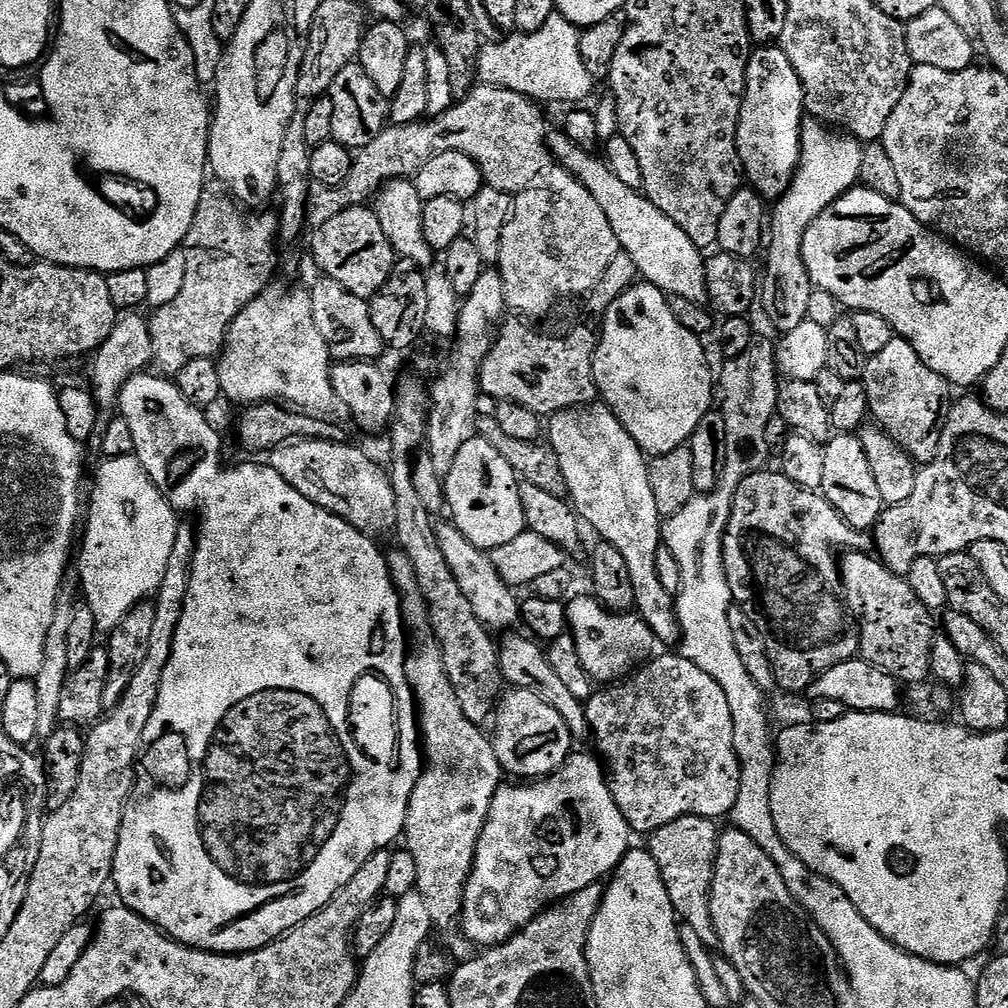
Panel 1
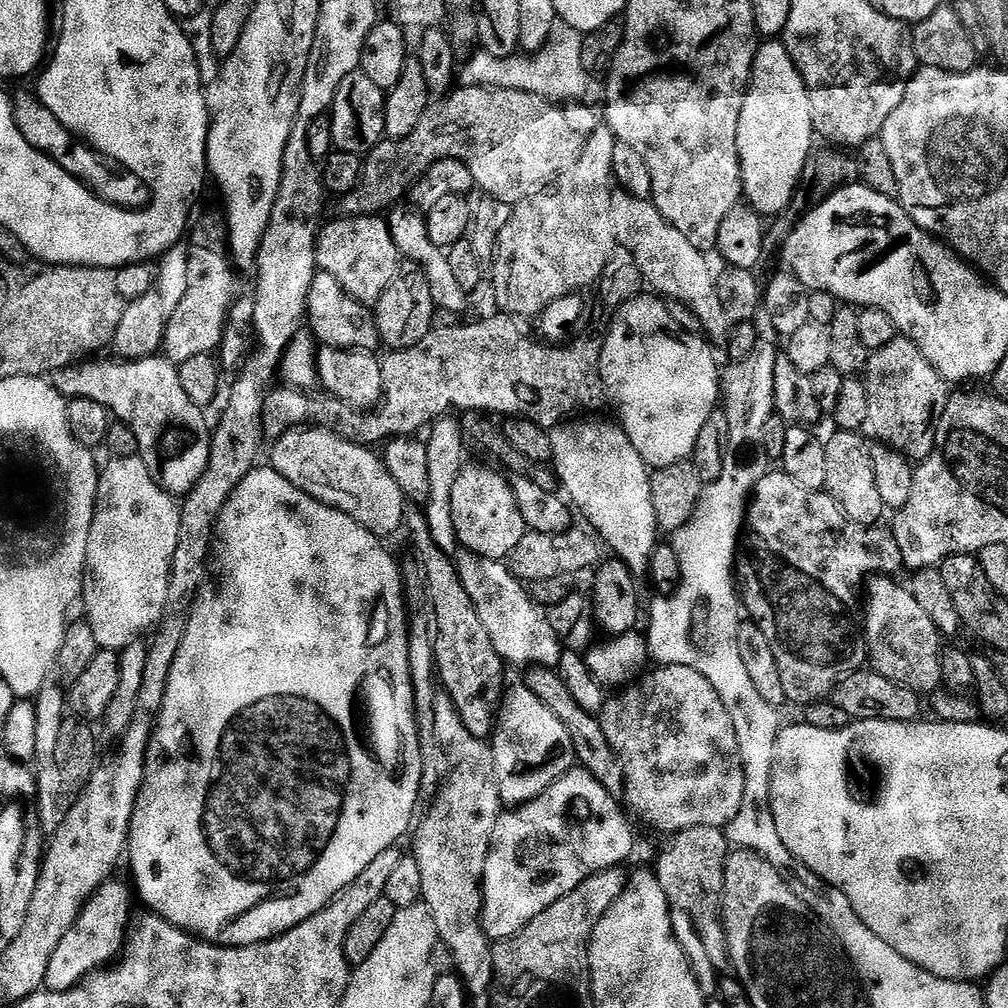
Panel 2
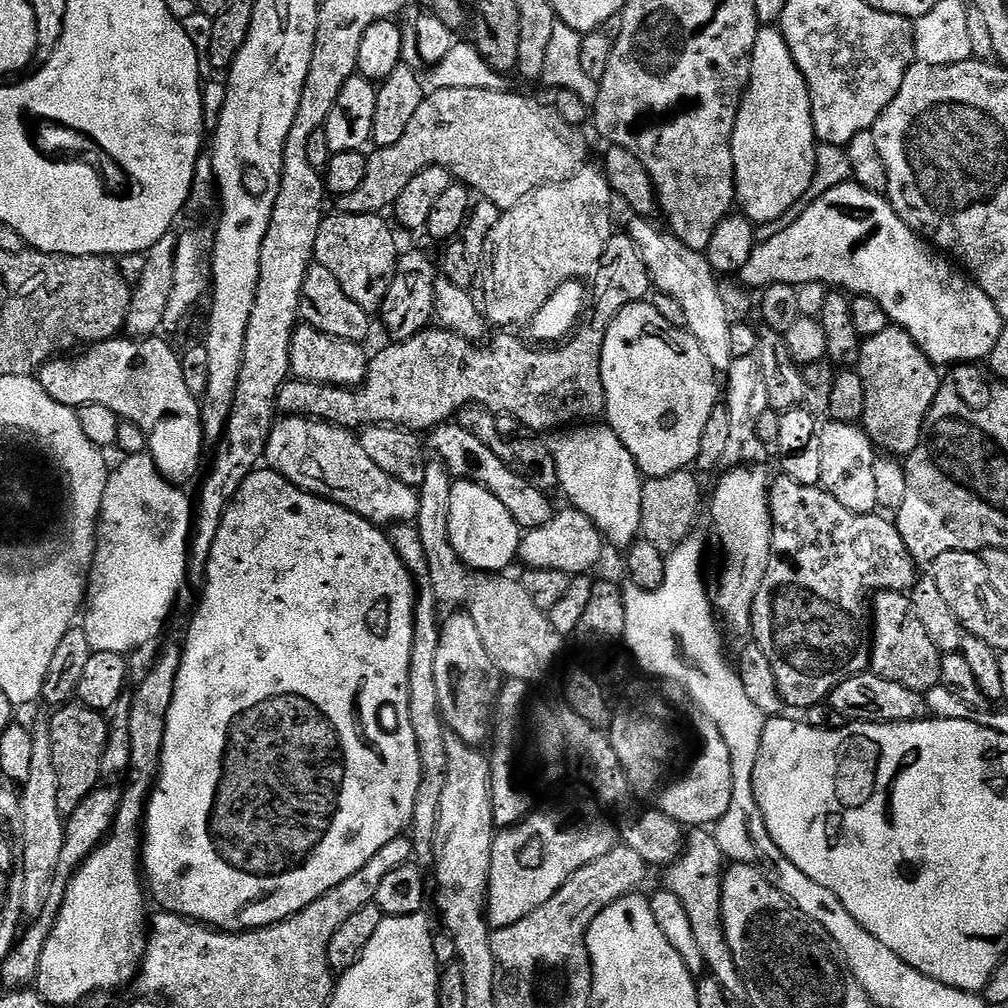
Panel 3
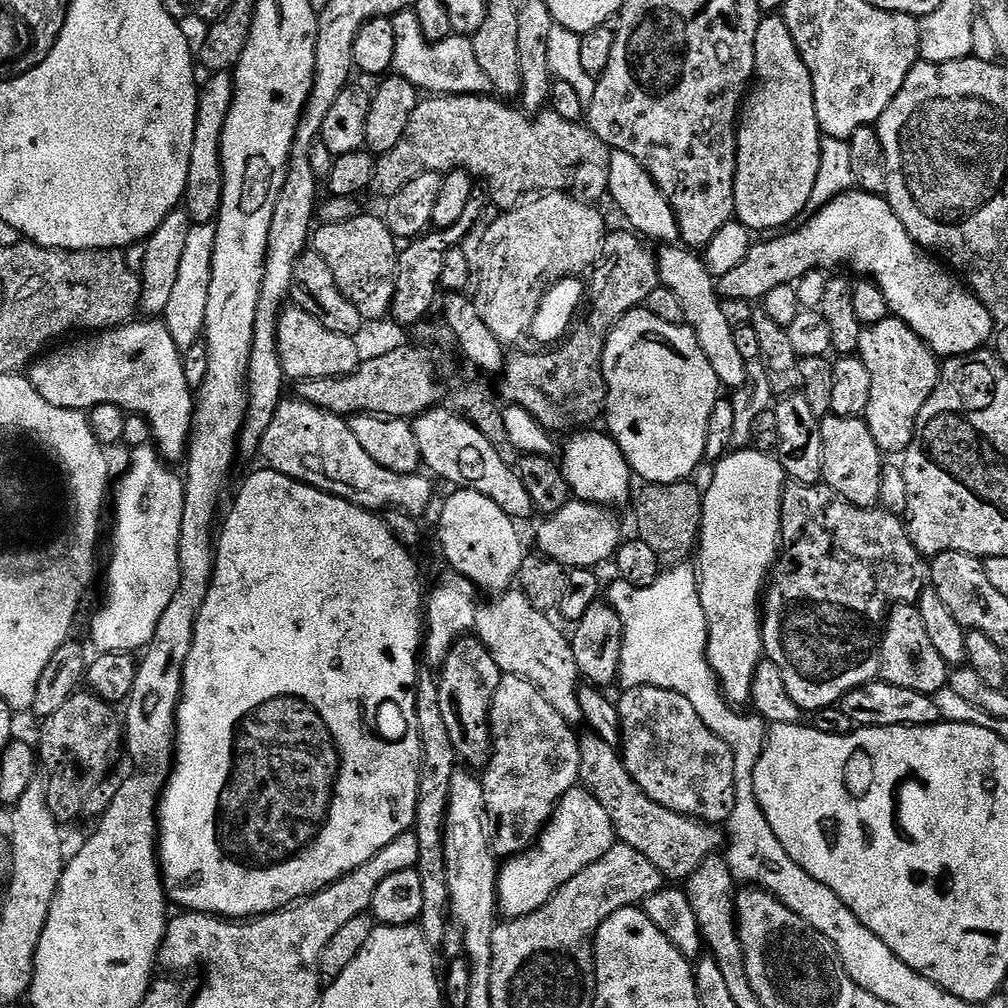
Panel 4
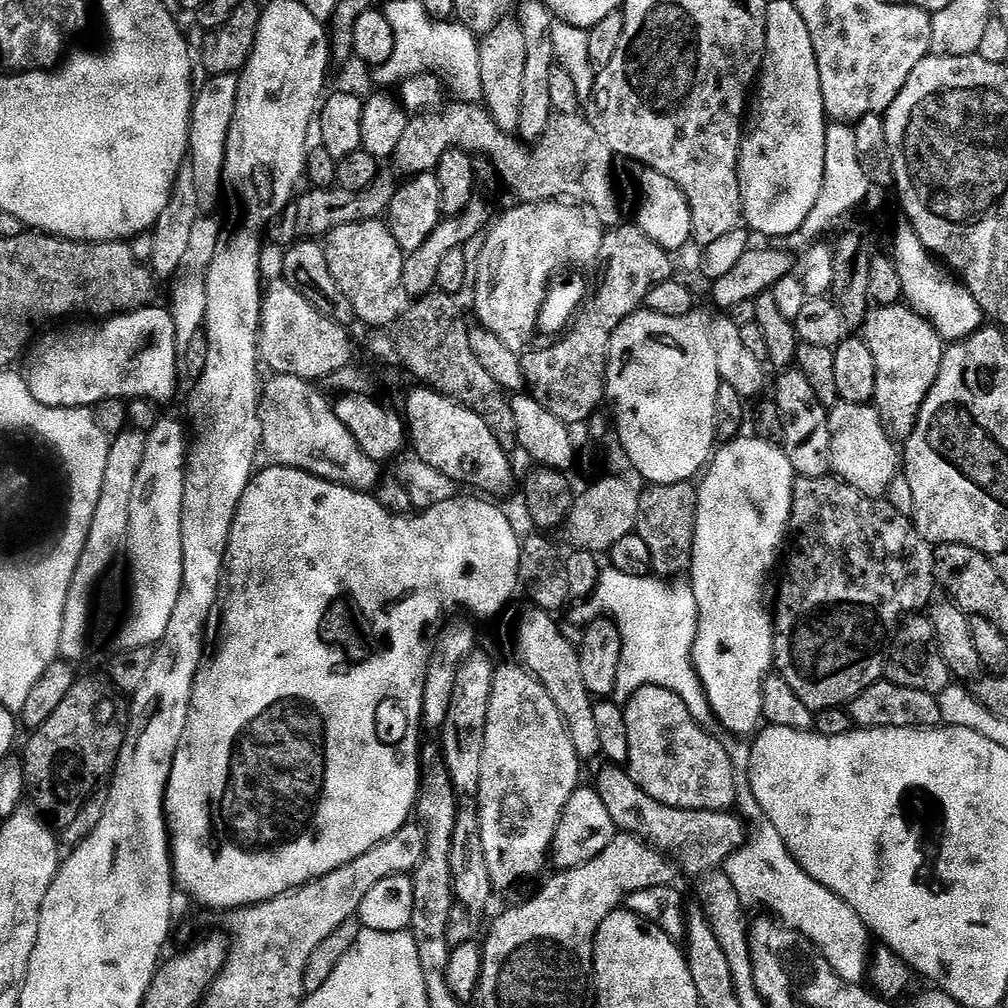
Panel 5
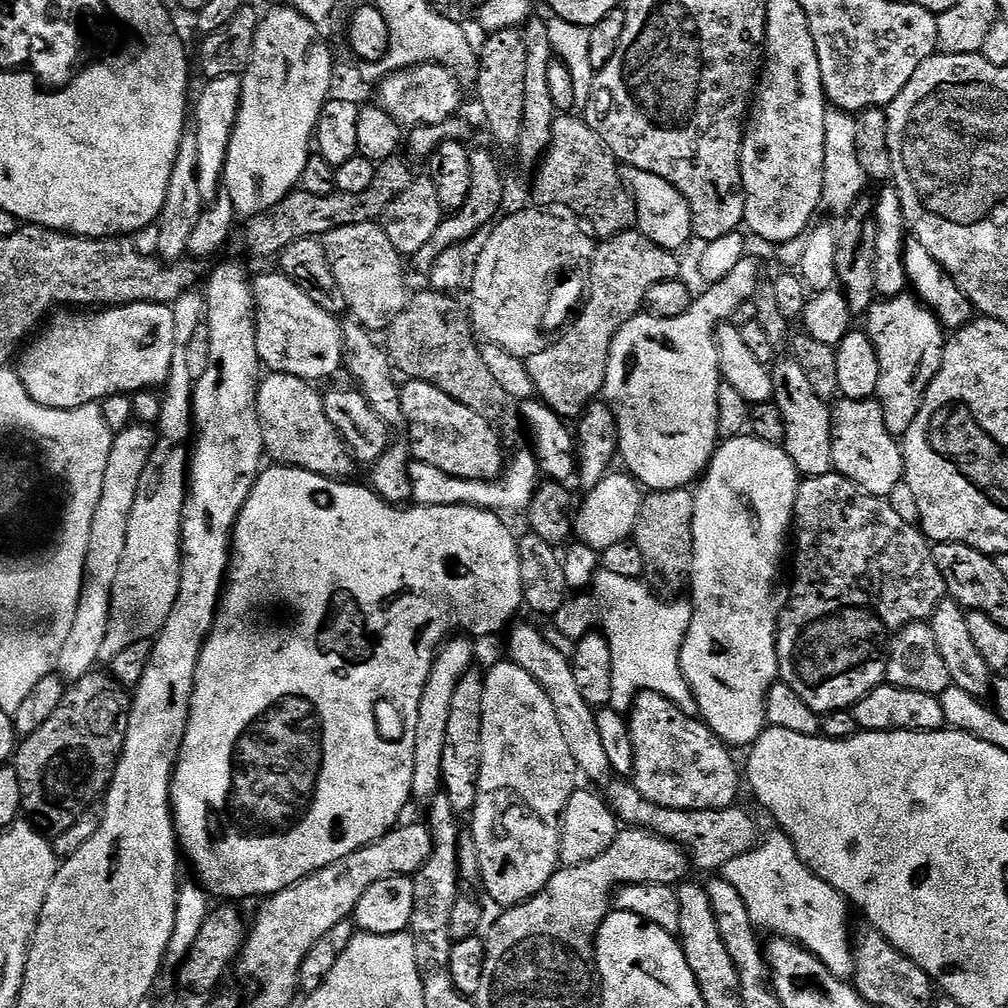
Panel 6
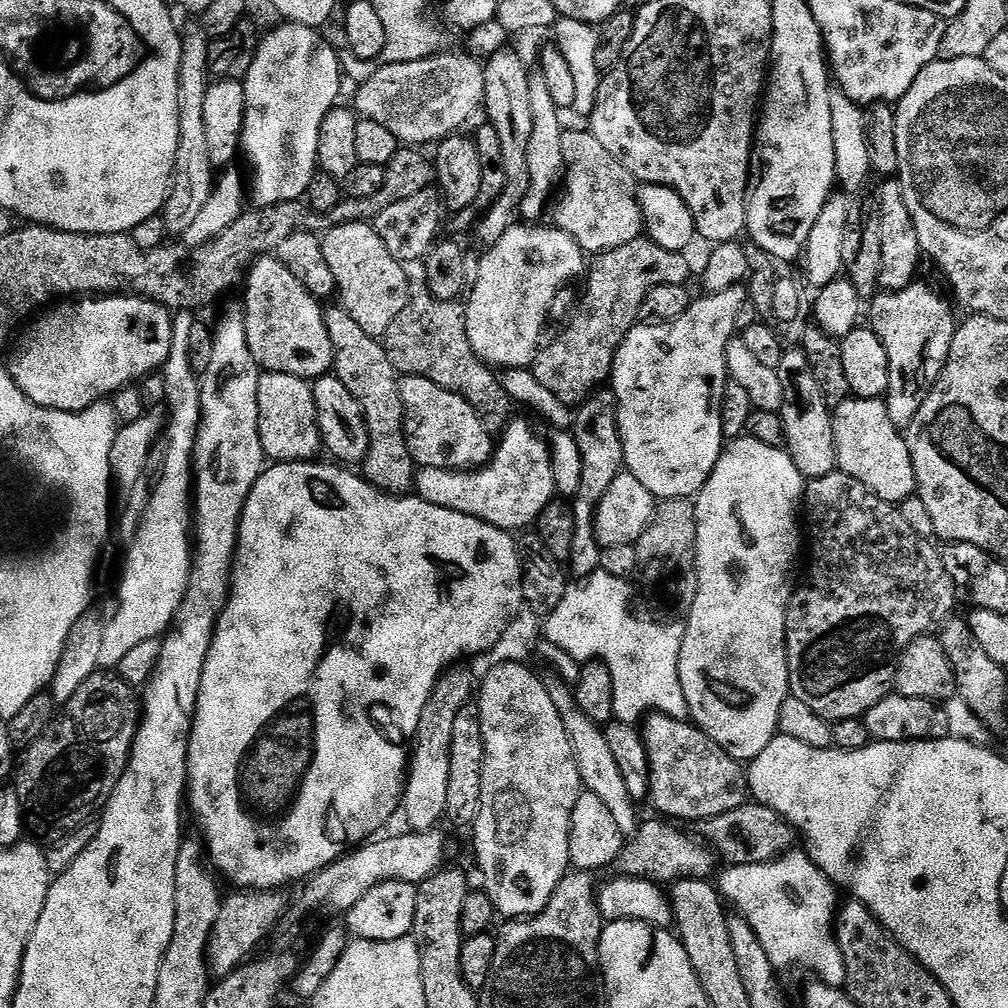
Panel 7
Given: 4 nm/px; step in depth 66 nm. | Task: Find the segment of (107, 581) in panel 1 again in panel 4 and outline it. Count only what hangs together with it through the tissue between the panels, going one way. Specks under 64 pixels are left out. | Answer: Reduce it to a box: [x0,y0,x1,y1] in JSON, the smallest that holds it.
[92,443,184,654]

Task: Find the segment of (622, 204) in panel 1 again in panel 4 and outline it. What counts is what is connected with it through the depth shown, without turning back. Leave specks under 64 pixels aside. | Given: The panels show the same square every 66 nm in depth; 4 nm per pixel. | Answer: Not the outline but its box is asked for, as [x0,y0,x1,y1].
[658,246,748,390]

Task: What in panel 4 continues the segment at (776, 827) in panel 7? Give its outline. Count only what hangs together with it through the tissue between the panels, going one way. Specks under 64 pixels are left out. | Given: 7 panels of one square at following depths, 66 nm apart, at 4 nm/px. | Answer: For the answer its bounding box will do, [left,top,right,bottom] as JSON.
[579,734,717,881]

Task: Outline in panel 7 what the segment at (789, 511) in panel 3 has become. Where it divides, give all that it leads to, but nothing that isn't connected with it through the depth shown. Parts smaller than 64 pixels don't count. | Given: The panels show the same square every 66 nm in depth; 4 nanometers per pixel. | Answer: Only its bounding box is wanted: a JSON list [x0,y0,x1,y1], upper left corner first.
[786,471,957,722]

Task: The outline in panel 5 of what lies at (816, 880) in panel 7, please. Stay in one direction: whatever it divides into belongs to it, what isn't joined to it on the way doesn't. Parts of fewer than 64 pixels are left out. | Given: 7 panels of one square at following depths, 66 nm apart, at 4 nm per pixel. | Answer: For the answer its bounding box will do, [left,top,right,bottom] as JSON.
[722,738,870,985]

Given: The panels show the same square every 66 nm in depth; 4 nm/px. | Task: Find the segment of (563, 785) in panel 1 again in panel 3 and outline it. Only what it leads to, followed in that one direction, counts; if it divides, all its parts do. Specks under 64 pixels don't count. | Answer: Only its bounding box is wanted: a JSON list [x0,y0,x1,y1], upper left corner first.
[486,799,618,929]

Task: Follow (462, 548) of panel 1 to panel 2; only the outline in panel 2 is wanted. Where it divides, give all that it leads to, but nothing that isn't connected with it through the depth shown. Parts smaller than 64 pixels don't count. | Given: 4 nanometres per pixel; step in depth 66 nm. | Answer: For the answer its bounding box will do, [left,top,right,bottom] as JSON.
[454,550,562,669]

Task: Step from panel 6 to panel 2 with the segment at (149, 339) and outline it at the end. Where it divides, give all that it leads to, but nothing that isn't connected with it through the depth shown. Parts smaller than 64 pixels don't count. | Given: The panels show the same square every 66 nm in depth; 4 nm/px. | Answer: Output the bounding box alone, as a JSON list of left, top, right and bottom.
[51,355,206,498]

